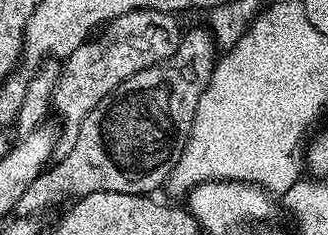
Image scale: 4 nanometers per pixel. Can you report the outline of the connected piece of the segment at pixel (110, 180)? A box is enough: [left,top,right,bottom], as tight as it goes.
[16,26,219,217]

